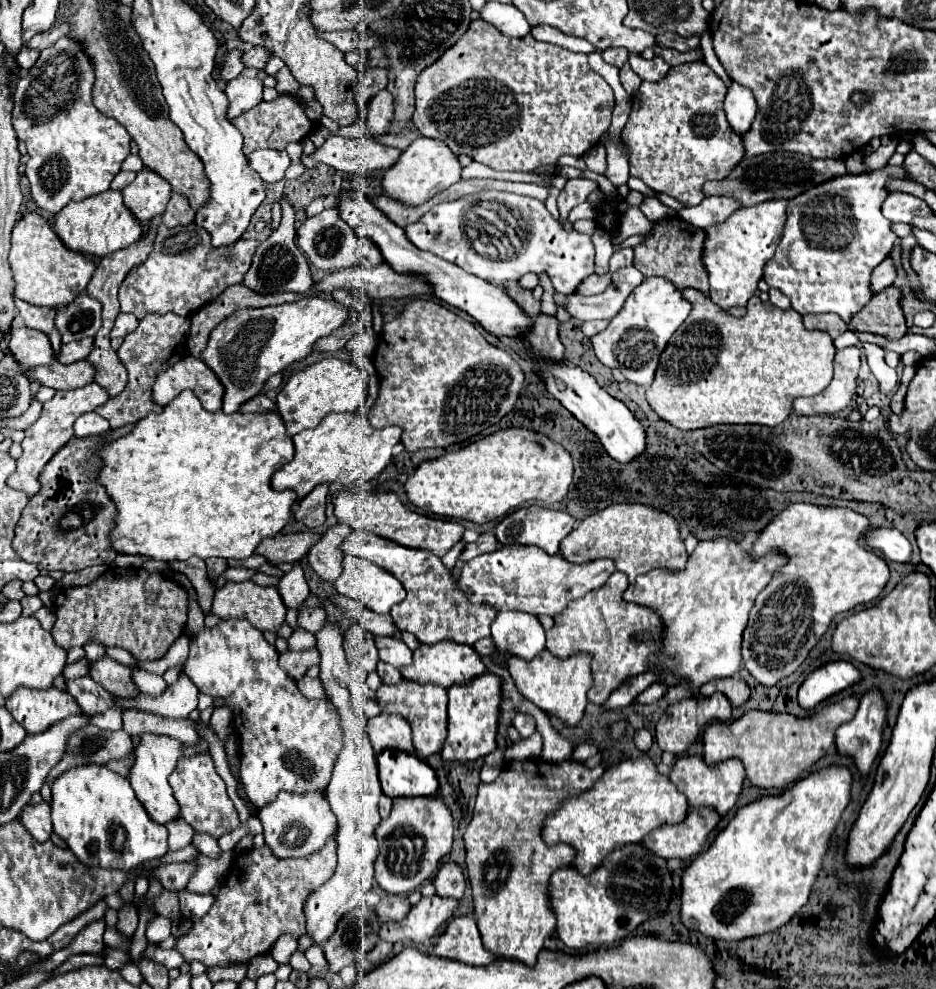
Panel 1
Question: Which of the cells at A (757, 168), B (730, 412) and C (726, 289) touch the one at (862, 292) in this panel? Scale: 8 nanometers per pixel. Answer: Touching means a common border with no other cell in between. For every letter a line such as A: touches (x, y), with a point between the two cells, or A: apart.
A: touches (817, 185)
B: touches (797, 311)
C: touches (779, 240)

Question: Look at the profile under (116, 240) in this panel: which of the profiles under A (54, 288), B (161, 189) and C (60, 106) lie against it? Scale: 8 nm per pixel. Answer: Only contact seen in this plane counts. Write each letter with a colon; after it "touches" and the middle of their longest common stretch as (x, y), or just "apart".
A: touches (66, 245)
B: touches (130, 209)
C: touches (81, 199)

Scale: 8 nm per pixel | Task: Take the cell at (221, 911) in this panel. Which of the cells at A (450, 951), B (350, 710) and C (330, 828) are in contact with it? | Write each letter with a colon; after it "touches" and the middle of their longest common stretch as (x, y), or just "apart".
A: apart
B: touches (320, 885)
C: touches (298, 857)

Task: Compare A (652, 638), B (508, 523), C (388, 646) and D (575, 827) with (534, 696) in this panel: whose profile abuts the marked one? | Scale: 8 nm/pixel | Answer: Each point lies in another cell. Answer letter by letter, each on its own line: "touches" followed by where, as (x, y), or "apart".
A: touches (571, 655)
B: apart
C: apart
D: apart

